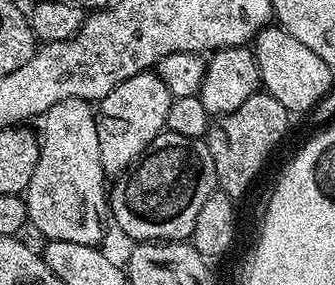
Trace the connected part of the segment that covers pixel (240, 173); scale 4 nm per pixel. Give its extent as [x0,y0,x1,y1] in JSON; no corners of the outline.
[204,90,288,198]

